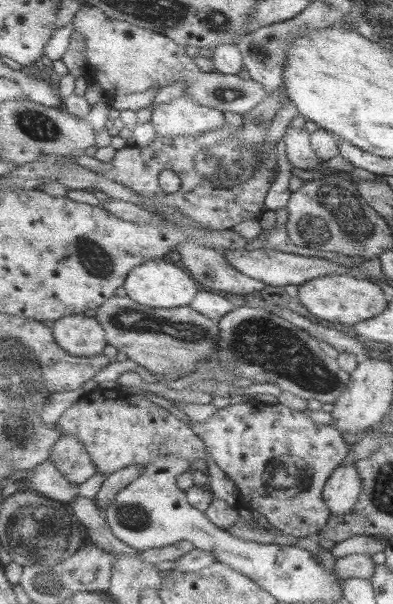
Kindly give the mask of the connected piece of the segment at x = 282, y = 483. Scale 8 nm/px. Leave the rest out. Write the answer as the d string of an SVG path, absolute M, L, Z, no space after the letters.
M251 401L229 405L206 421L193 421L216 464L240 489L239 506L261 512L272 527L303 539L319 534L333 512L324 492L333 473L350 458L352 442L335 426L317 424L308 410Z

